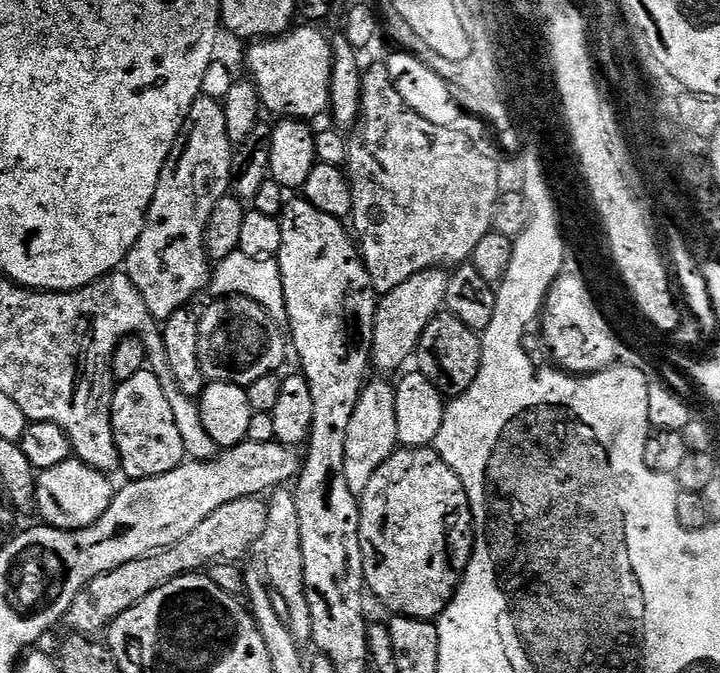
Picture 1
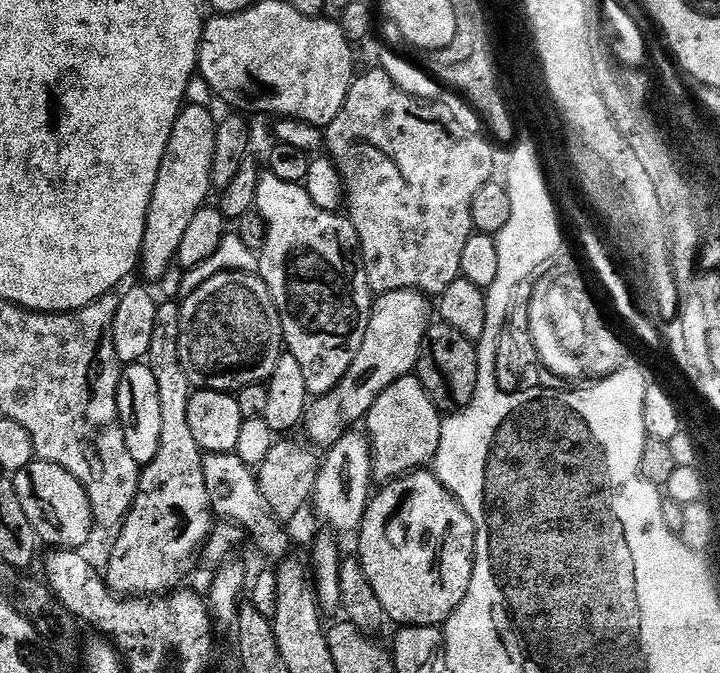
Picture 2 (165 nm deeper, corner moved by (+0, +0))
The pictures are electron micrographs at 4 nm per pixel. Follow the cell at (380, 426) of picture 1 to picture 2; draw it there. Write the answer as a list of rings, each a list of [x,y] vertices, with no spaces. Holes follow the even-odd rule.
[[[353,430],[345,434],[342,438],[338,438],[338,442],[332,445],[323,453],[320,473],[318,474],[318,482],[314,493],[314,508],[316,504],[316,512],[324,520],[329,520],[335,531],[355,533],[359,529],[360,523],[364,521],[365,514],[368,513],[368,502],[374,495],[374,477],[372,474],[372,442],[371,439],[363,431]]]

